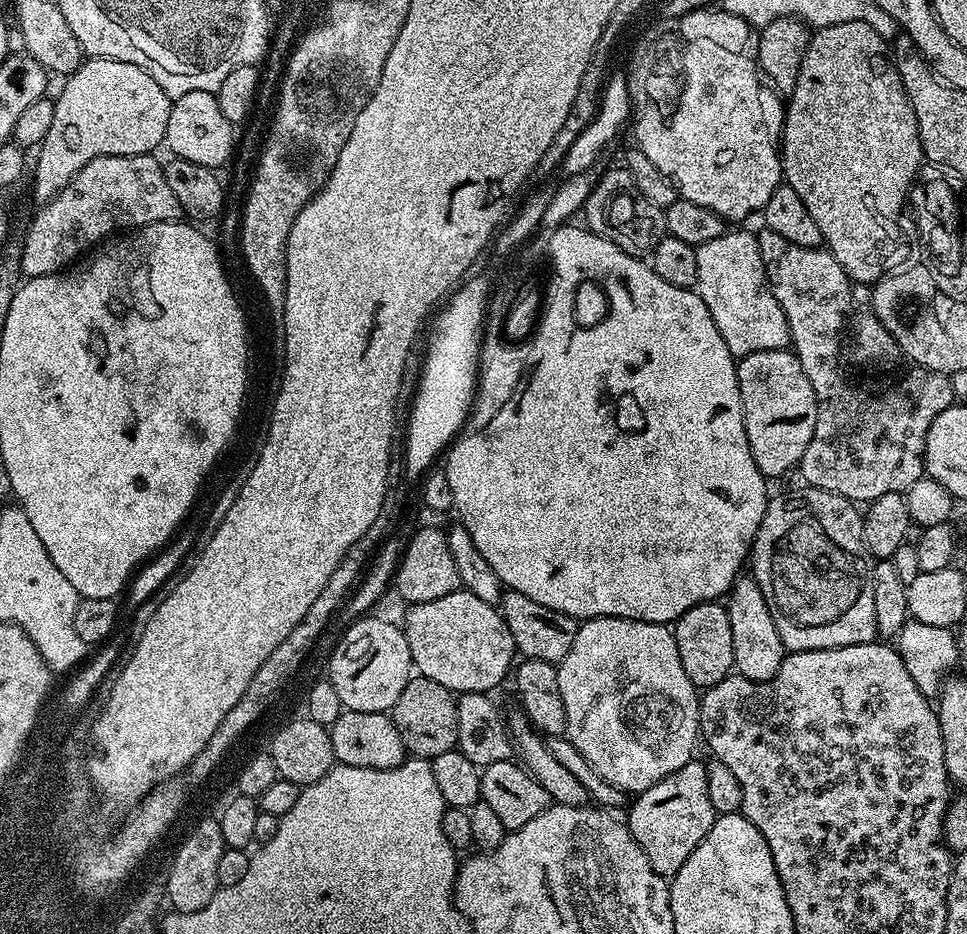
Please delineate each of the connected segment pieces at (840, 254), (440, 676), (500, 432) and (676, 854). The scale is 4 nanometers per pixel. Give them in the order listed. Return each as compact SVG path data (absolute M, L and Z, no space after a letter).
M842 22L834 26L815 29L806 46L806 58L802 58L802 70L798 74L798 82L794 86L791 96L786 100L782 133L783 179L792 187L794 194L798 194L798 198L802 198L806 210L810 210L810 218L814 218L814 223L818 226L824 239L823 247L831 252L832 257L838 262L838 266L842 266L842 270L846 270L849 280L857 285L865 284L865 286L875 284L877 280L881 280L889 272L897 271L905 263L903 260L907 258L908 252L904 249L903 238L900 237L900 211L903 208L905 211L912 183L916 180L916 173L925 163L922 142L918 134L918 118L914 114L912 104L908 101L908 95L902 86L897 61L894 56L892 60L888 48L890 48L889 41L882 39L871 26L866 26L866 22Z
M457 590L442 598L434 598L434 602L413 604L404 616L402 631L410 646L412 667L417 673L434 682L438 686L446 686L454 694L466 692L491 693L504 679L509 679L518 653L514 634L510 634L510 626L506 626L504 616L495 604L482 602L482 598L474 598L474 594Z
M567 222L558 228L558 232L553 236L552 241L554 252L559 256L558 262L558 286L552 287L552 297L550 297L550 314L546 318L538 321L542 328L542 335L536 336L536 348L532 352L532 360L528 360L528 376L524 376L524 384L520 384L520 392L516 392L516 400L496 416L496 424L488 427L488 432L481 436L472 436L472 440L464 440L460 448L449 447L446 452L448 461L442 464L446 478L450 478L450 491L454 494L452 503L455 515L459 523L464 525L464 529L474 538L474 546L478 546L478 554L490 562L494 574L498 574L501 585L507 591L526 594L526 598L531 598L542 606L550 606L550 610L558 610L567 616L576 617L577 621L592 620L596 616L613 616L614 618L630 618L631 620L641 620L642 622L654 622L655 624L671 625L683 612L690 610L690 606L705 604L711 600L719 601L727 597L732 590L732 584L736 577L741 575L743 566L749 559L752 543L758 534L758 526L762 526L762 518L766 514L766 506L770 499L770 491L766 485L766 477L754 466L754 454L750 454L750 442L746 438L746 426L744 425L744 415L742 414L742 398L738 390L738 378L736 377L737 357L722 342L722 334L718 334L718 326L714 326L714 318L710 318L710 310L706 310L706 302L702 302L700 293L682 286L670 286L666 278L658 278L654 274L651 263L645 262L638 256L627 256L622 249L614 246L606 238L602 238L597 232L589 232L588 229L576 229L572 222Z
M696 758L689 760L686 766L682 766L682 770L674 770L674 774L662 778L662 782L639 793L633 799L636 801L633 802L628 816L626 815L626 823L634 842L642 846L642 854L650 858L650 866L654 866L657 874L665 878L671 878L678 870L682 870L682 862L686 862L686 858L694 854L694 850L702 842L702 838L706 838L710 826L718 815L714 806L710 806L710 793L706 791L706 763L698 760Z

